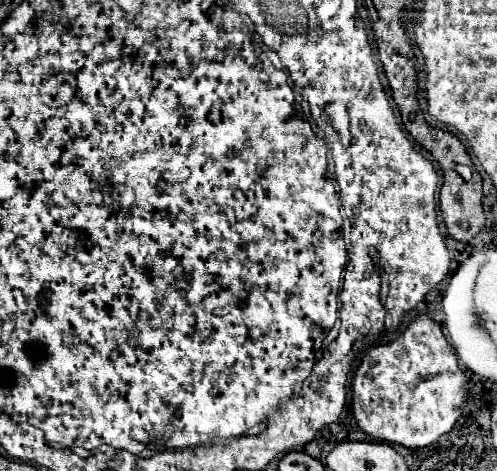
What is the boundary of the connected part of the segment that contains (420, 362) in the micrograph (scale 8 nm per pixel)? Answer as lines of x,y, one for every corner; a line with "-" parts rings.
417,317
403,335
395,341
369,349
363,357
355,379
353,379
353,415
357,425
375,439
397,443
407,449
419,449
435,443
443,433
451,431
455,421
461,417
461,405
465,399
459,399
459,389
465,389
465,373
457,363
453,347
441,333
441,327
429,317

